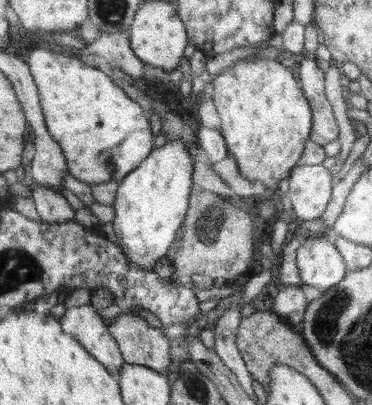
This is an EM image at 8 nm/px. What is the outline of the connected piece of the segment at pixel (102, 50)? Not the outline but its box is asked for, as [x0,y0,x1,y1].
[85,31,144,82]

